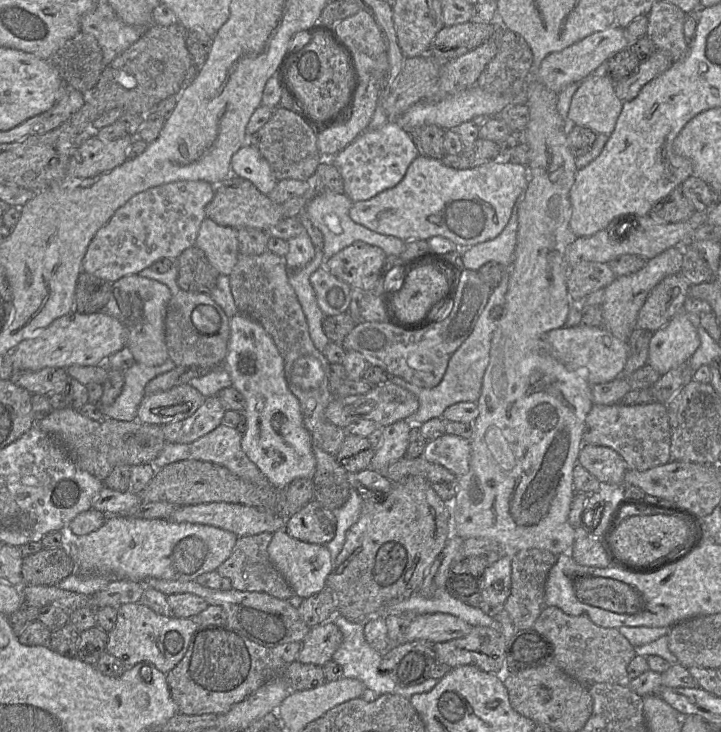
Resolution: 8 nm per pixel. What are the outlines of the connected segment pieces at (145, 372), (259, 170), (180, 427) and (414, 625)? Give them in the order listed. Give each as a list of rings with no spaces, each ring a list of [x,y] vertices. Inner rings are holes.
[[[170,358],[158,366],[146,366],[135,362],[124,372],[123,389],[116,400],[109,406],[98,403],[102,413],[106,418],[114,420],[137,420],[138,407],[145,396],[146,385],[159,374],[166,373],[175,366]]]
[[[248,142],[232,156],[231,169],[233,174],[249,180],[266,195],[278,182],[268,161],[253,144]]]
[[[217,395],[211,396],[190,417],[160,426],[167,443],[190,445],[222,424],[224,413]]]
[[[446,613],[422,614],[413,617],[402,642],[423,640],[433,644],[467,636],[474,626]]]

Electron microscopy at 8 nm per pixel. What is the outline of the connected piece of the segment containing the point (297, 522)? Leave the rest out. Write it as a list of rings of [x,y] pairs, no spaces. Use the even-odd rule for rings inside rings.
[[[311,500],[286,519],[284,530],[300,541],[327,545],[336,534],[337,520],[331,510]]]

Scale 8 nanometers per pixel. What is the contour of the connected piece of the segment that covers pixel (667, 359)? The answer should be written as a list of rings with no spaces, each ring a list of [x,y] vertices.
[[[681,310],[662,328],[655,331],[649,343],[647,364],[660,375],[687,362],[700,345],[698,331],[689,314]]]

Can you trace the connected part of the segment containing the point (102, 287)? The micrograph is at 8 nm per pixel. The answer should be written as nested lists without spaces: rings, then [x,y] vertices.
[[[81,271],[75,288],[74,309],[82,314],[105,311],[112,283]]]

